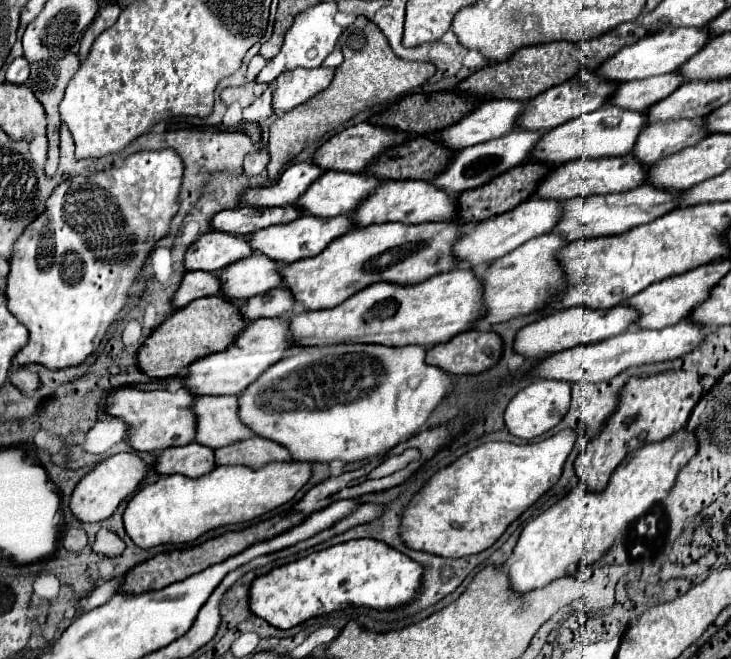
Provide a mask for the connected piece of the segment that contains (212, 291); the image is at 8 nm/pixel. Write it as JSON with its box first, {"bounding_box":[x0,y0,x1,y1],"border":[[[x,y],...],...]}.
{"bounding_box":[173,271,221,307],"border":[[[189,271],[183,281],[181,287],[177,289],[175,297],[173,297],[173,305],[185,307],[195,299],[207,297],[207,295],[219,295],[221,291],[221,279],[217,273],[209,273],[209,271]]]}

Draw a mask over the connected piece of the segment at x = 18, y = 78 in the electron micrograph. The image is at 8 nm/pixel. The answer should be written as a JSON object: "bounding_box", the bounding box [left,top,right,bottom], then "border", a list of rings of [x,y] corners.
{"bounding_box":[7,57,29,85],"border":[[[25,57],[15,59],[7,69],[7,83],[23,85],[27,81],[27,77],[29,77],[29,63],[25,61]]]}

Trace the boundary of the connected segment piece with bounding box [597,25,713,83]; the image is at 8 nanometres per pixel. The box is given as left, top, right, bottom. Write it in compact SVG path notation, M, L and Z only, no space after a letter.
M703 25L703 27L675 27L675 31L667 29L667 31L661 31L659 35L643 37L635 45L621 49L617 55L607 59L607 63L603 63L597 69L597 73L607 79L625 83L625 81L635 81L635 79L645 79L645 77L677 71L677 67L681 67L683 63L687 63L687 59L697 55L703 49L703 45L709 43L709 39L713 39L713 35L707 31L707 25Z

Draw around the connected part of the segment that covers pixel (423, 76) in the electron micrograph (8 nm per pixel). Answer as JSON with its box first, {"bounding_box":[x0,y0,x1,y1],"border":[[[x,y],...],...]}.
{"bounding_box":[267,17,435,181],"border":[[[357,17],[357,21],[343,31],[341,51],[343,51],[343,65],[337,67],[331,85],[313,99],[309,99],[307,103],[283,113],[271,125],[271,135],[269,135],[271,161],[267,165],[269,181],[275,181],[281,169],[289,161],[293,161],[307,145],[317,143],[325,133],[341,127],[343,123],[347,123],[365,109],[371,109],[375,105],[385,105],[389,101],[395,103],[409,89],[423,85],[429,77],[435,75],[433,63],[413,63],[399,59],[391,51],[381,29],[375,23],[371,23],[367,17]]]}

